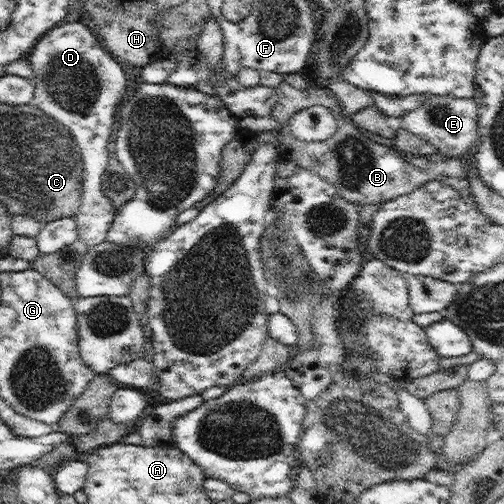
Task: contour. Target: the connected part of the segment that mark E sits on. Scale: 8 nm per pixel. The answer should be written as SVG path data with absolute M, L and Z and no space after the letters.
M426 94L427 99L420 108L415 108L412 112L406 113L396 121L403 129L420 138L427 140L437 148L438 157L465 156L466 153L473 150L478 143L478 104L471 98L456 98L455 96L438 96Z

